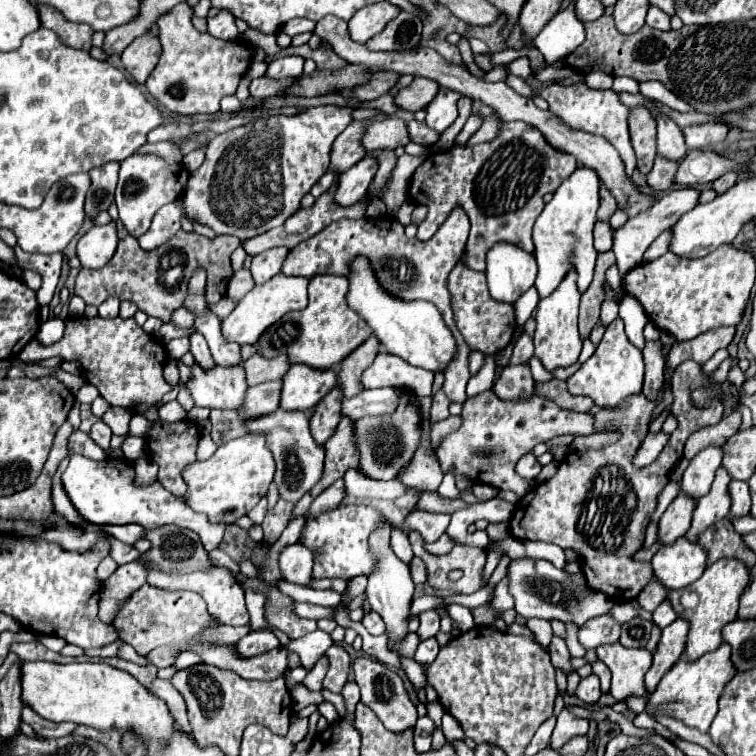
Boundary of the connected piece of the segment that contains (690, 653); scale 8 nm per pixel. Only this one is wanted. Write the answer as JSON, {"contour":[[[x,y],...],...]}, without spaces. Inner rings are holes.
{"contour":[[[721,559],[709,565],[699,581],[685,589],[669,591],[667,597],[673,603],[673,609],[679,617],[687,619],[691,623],[687,645],[685,645],[685,657],[689,661],[699,659],[701,655],[715,651],[723,641],[721,641],[721,629],[729,621],[737,619],[737,609],[739,609],[739,597],[749,581],[749,571],[741,561],[737,559]]]}

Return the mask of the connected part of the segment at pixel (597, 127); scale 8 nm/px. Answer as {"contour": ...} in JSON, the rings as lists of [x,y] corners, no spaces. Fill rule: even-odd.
{"contour":[[[553,81],[553,83],[547,83],[543,87],[533,89],[533,93],[543,97],[549,103],[549,111],[557,113],[557,117],[561,117],[569,127],[581,129],[581,131],[587,131],[587,133],[595,133],[595,135],[603,135],[619,151],[619,155],[625,163],[625,171],[631,178],[636,168],[637,158],[633,153],[633,147],[631,147],[631,141],[629,141],[629,131],[627,131],[629,109],[619,103],[615,91],[611,91],[611,89],[591,89],[583,81],[567,85],[567,87]]]}

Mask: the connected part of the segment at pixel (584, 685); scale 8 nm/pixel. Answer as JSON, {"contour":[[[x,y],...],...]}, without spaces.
{"contour":[[[591,673],[591,675],[587,675],[585,679],[581,679],[579,685],[577,685],[575,695],[577,695],[583,703],[597,703],[597,701],[599,701],[599,695],[601,695],[599,677],[597,677],[595,673]]]}

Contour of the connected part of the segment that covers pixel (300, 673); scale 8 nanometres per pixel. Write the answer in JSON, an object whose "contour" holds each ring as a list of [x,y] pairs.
{"contour":[[[302,665],[291,669],[291,671],[285,676],[286,685],[289,691],[291,691],[295,683],[302,682],[307,673],[308,671]]]}

